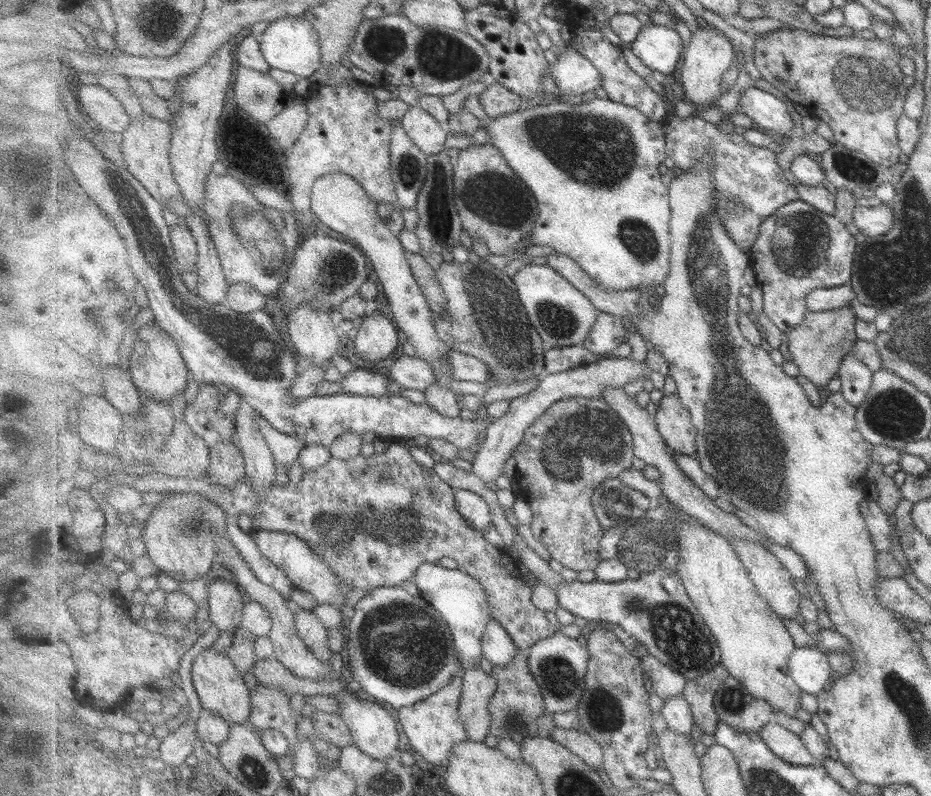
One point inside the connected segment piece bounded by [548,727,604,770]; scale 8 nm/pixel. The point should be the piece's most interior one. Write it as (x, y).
(578, 741)

